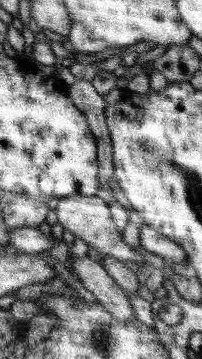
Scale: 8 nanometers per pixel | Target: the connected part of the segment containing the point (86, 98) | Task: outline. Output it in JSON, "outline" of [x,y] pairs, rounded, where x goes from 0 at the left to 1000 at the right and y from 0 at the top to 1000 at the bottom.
{"outline":[[[376,217],[376,228],[342,240],[347,270],[366,298],[386,298],[416,318],[431,345],[446,348],[446,365],[470,382],[485,404],[485,432],[495,432],[495,482],[485,499],[505,510],[505,524],[540,526],[559,493],[559,409],[550,376],[520,340],[520,292],[505,267],[475,253],[455,231],[416,220]]]}

